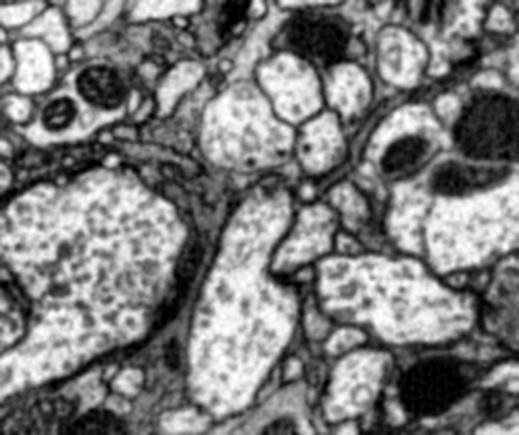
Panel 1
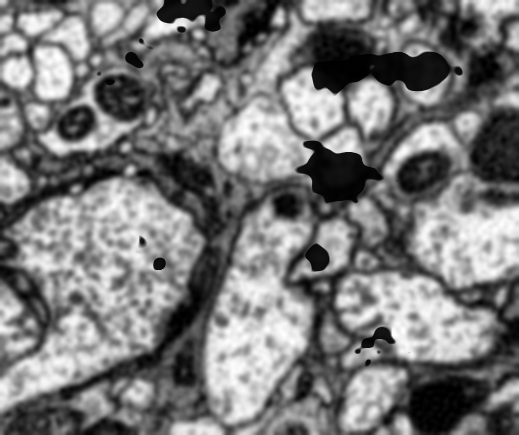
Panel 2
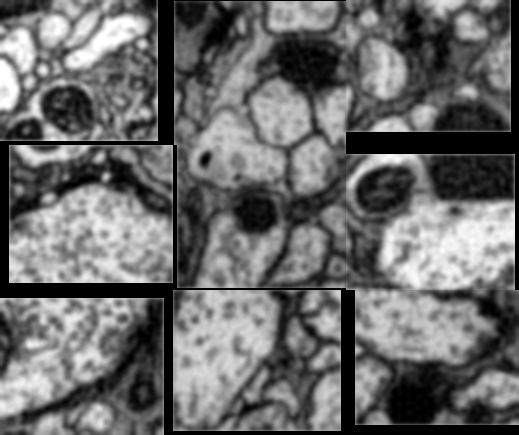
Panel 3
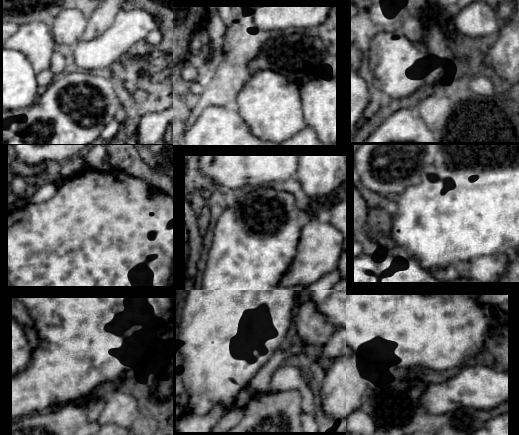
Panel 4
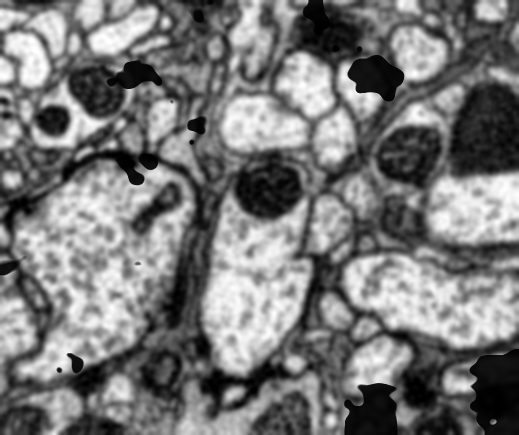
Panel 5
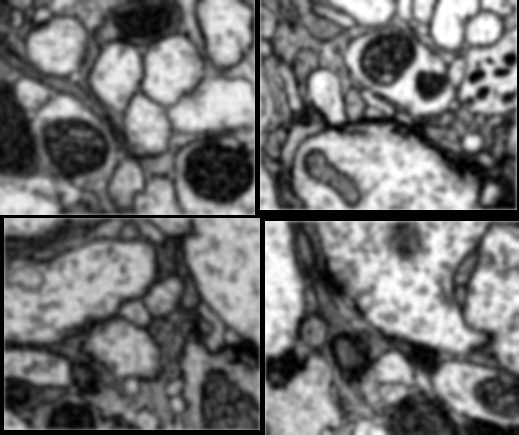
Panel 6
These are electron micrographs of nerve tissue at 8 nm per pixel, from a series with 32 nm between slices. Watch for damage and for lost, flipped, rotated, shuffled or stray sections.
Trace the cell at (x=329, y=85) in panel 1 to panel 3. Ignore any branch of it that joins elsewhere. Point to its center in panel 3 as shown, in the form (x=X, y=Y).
(x=338, y=114)

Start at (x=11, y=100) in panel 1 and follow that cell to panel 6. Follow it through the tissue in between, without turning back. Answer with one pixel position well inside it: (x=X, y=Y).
(x=456, y=69)

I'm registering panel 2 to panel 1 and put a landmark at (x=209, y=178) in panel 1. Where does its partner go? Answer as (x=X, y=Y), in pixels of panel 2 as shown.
(x=226, y=191)

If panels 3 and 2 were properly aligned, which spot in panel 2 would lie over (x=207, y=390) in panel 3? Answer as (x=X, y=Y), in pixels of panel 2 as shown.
(x=243, y=382)

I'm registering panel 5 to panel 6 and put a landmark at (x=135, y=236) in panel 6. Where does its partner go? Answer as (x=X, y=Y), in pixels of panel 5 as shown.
(x=364, y=250)

